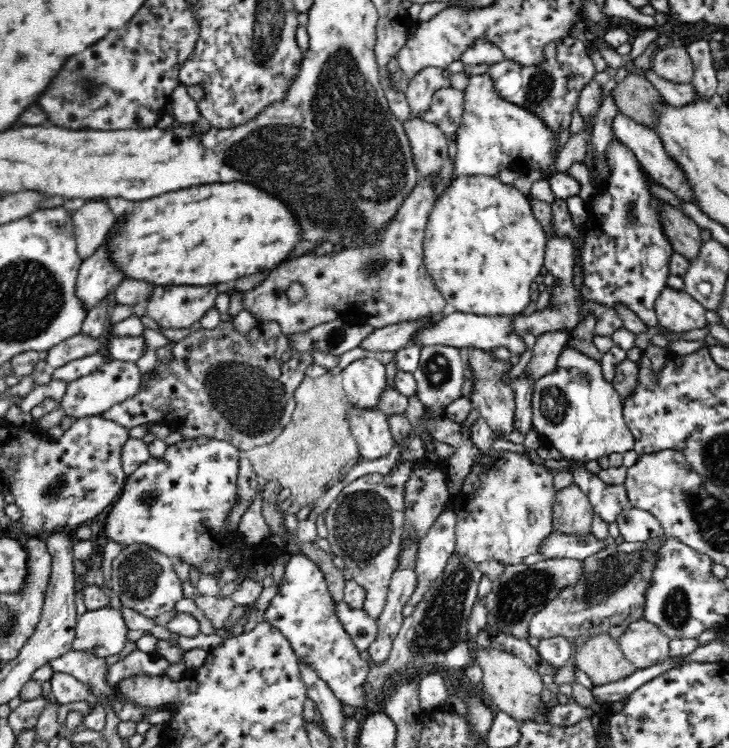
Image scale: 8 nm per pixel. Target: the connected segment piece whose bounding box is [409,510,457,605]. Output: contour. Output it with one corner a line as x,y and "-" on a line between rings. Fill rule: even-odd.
447,510
436,520
435,526
428,530
426,537
419,543
415,568
418,582
416,582
414,592
410,595
410,605
422,602
432,582
443,576
448,560
455,552
456,524
455,511

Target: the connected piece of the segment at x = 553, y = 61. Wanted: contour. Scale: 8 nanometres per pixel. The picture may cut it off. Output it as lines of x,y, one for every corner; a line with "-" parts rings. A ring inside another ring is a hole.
567,37
552,41
546,46
545,62
542,65
520,66
504,60
492,64
487,73
492,77
495,90
503,100
526,107
532,113
540,115
546,127
560,133
570,126
579,93
591,82
596,72
590,50
584,42

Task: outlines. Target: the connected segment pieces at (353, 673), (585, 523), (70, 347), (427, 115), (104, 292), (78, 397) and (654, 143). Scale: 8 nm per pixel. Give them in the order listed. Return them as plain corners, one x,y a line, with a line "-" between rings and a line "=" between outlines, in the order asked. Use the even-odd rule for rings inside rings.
300,554
290,557
282,584
267,607
264,620
284,634
298,662
312,665
316,675
328,683
340,703
354,709
365,706
368,694
364,691
364,683
369,672
368,663
359,656
358,649
340,624
325,575
310,557
=
576,483
556,493
553,526
558,533
588,536
593,516
593,507
588,495
=
76,334
47,350
46,361
52,368
60,368
72,360
89,354
103,353
105,338
92,338
86,334
=
449,85
440,88
434,94
429,109
421,114
421,119
438,125
444,131
446,140
450,136
456,138
457,128
463,115
463,106
464,92
=
107,236
90,258
82,261
76,279
75,292
84,309
92,308
105,297
112,296
115,288
126,278
109,258
=
106,356
106,360
98,370
93,370
90,374
67,383
66,392
61,400
62,410
66,415
74,416
76,419
101,415
111,406
124,402
128,398
134,398
140,390
141,379
142,375
138,367
=
620,111
616,113
611,123
613,138
616,138
616,140
619,140
624,146
627,146
627,148
634,152
638,163
644,167
644,170
649,173
649,176
655,182
670,189
678,198
682,198
688,202
695,202
695,200
693,200
693,192
691,188
689,188
687,180
685,180
685,174
682,172
682,169
672,161
672,157
666,153
662,141
657,137
654,129
634,122
634,120
622,114

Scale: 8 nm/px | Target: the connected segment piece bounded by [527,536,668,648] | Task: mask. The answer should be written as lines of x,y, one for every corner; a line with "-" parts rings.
650,537
644,542
624,542
616,545
613,542
606,549
601,549
597,554
585,558
585,576
578,585
560,590
560,594
549,603
534,613
527,623
529,636
540,640
564,636
571,644
577,641
580,648
588,638
598,634
610,634
616,641
628,628
629,624
642,619
642,612
646,606
646,592
652,583
652,576
658,563
658,551
664,544
666,537

